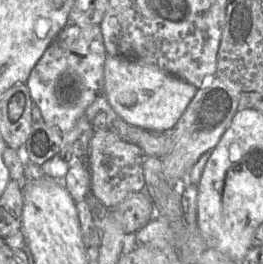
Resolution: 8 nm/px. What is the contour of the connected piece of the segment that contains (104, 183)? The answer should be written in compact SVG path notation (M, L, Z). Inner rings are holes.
M95 131L91 140L88 157L90 174L90 193L105 206L115 207L131 193L145 188L143 172L143 150L136 144L122 140L115 132Z

